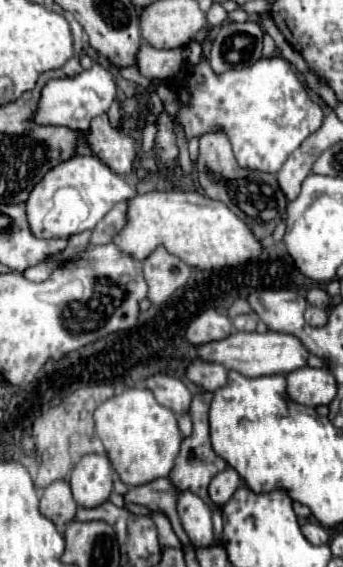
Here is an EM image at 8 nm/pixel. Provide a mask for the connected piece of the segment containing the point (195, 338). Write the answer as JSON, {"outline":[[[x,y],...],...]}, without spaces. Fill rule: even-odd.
{"outline":[[[205,310],[199,314],[187,328],[185,338],[193,346],[201,346],[207,342],[215,342],[221,338],[227,338],[231,334],[231,320],[217,312],[217,310]]]}

